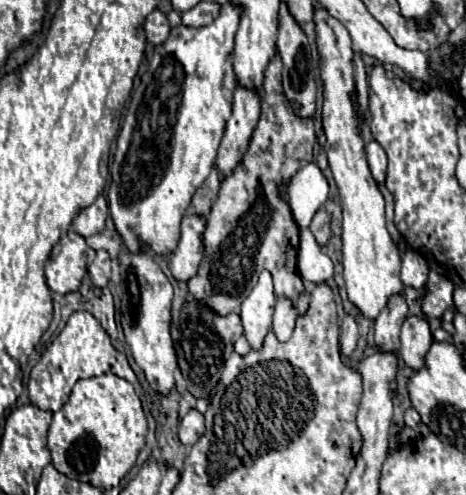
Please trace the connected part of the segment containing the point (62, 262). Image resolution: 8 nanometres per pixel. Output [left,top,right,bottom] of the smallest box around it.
[44,230,88,294]

